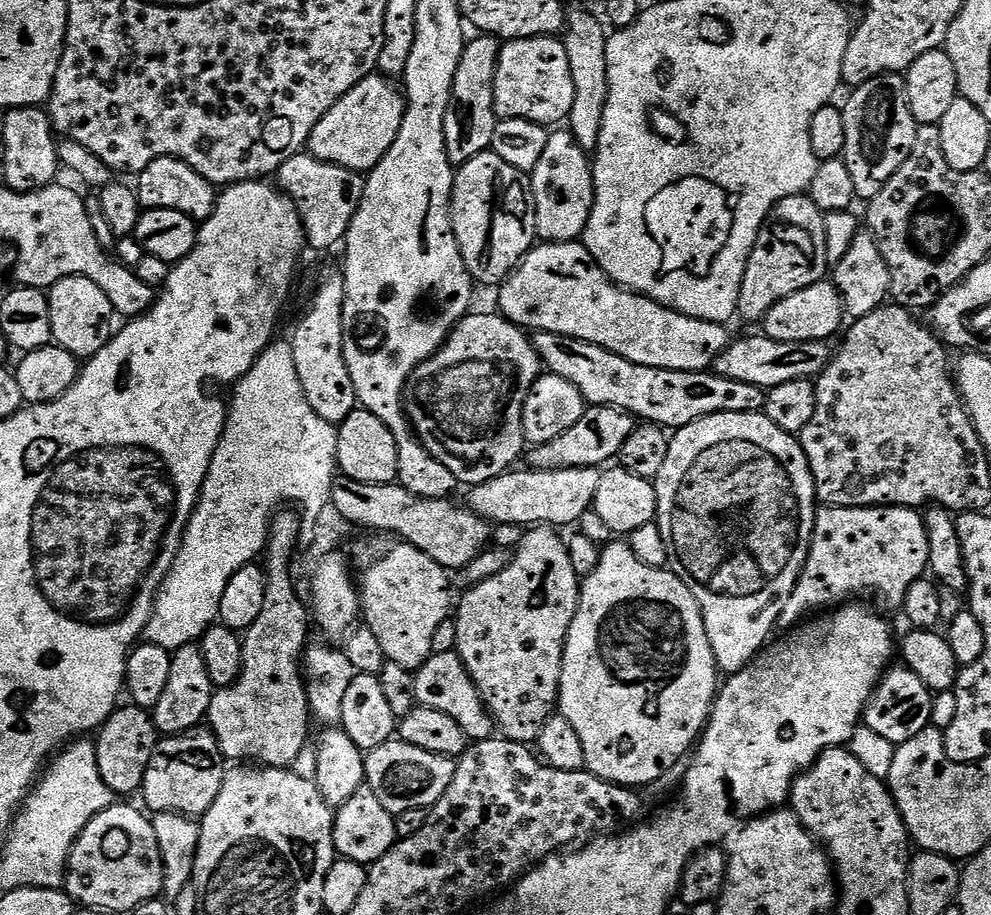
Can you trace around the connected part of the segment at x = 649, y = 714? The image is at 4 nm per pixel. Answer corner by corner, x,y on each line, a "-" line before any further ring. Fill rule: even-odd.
613,542
607,545
600,553
598,570
590,576
583,577
580,586
580,605
568,631
562,658
558,712
566,718
566,722
570,722
570,726
574,726
582,742
584,768
594,773
600,780
608,780
611,784
623,784
624,787
633,790
643,789
643,784
652,784
655,780
662,779
684,755
685,759
693,751
694,745
699,741
718,691
716,676
718,677
716,659
694,594
690,594
686,585
667,567
655,568
646,566
646,562
638,562
634,550
628,543

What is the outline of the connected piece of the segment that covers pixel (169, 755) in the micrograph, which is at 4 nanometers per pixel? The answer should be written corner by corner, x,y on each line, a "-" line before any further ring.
193,730
161,739
156,745
156,753
150,758
142,789
142,797
148,803
147,811
203,818
210,806
214,806
214,798
218,798
222,790
225,775
224,752
212,731

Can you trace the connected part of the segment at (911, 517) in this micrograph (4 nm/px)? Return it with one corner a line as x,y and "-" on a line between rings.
817,507
808,557
779,627
791,629
809,614
845,603
855,592
877,592
886,607
903,609
906,590
929,571
929,558
924,517
917,509

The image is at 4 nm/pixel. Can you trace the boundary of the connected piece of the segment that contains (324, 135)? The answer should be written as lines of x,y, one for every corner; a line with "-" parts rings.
373,74
358,82
358,86
354,86
341,100
334,102
334,106
330,106
328,113
321,118
318,126
314,126
310,134
306,148
311,156
361,174
367,174
376,168
378,162
382,162
382,158
390,150
390,146
394,146
398,138
398,130
404,121
406,97
397,85
395,88
392,84
395,83
389,77

